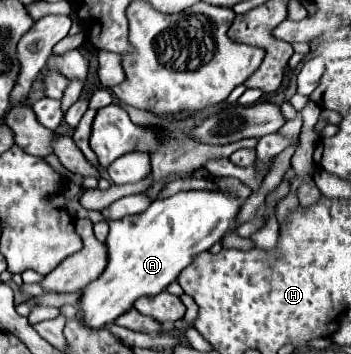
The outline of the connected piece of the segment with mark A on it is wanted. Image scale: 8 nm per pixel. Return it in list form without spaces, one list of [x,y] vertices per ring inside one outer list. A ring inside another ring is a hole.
[[[223,189],[179,191],[171,197],[155,199],[139,215],[107,221],[111,227],[105,241],[109,263],[103,275],[83,289],[83,323],[91,329],[101,329],[105,323],[111,323],[129,311],[135,299],[161,293],[199,253],[209,251],[235,227],[241,205],[243,203],[235,193]]]

